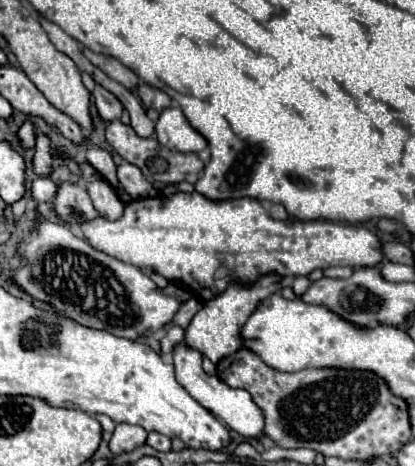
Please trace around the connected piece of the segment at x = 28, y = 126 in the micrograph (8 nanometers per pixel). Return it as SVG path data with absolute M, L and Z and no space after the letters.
M26 120L20 128L18 128L18 138L20 138L20 146L22 148L34 148L34 140L36 140L36 126L34 122Z

